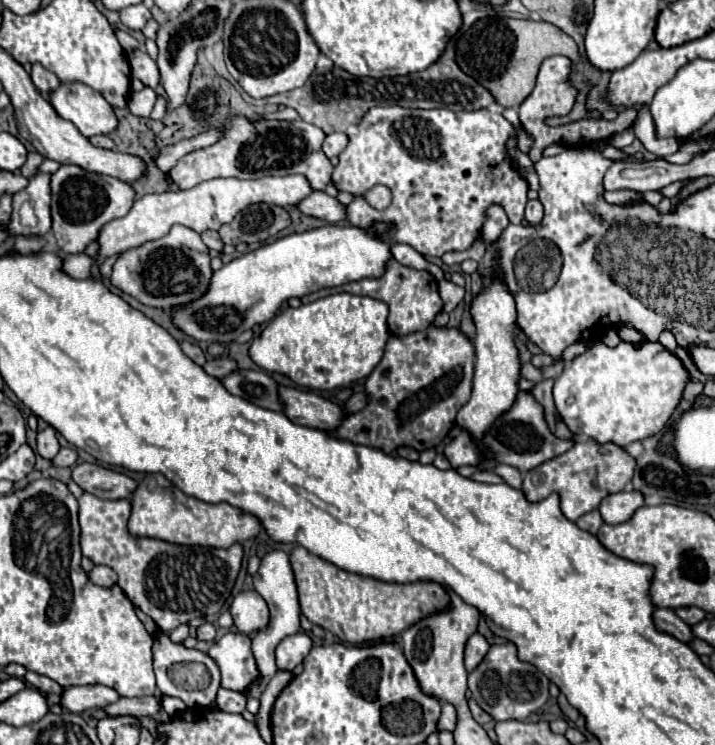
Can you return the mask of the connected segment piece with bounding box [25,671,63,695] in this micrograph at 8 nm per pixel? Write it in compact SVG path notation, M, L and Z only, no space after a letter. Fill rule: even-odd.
M27 671L25 675L25 683L29 683L31 687L39 689L41 693L55 693L55 695L61 695L63 693L63 687L59 683L55 683L53 679L49 677L43 677L39 673L33 673L33 671Z

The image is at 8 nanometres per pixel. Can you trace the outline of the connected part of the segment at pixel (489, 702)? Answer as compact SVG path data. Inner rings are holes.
M503 643L493 645L475 671L469 673L469 691L473 693L473 699L479 703L479 707L493 719L525 721L549 699L549 679L535 665L519 661L517 647L513 643Z

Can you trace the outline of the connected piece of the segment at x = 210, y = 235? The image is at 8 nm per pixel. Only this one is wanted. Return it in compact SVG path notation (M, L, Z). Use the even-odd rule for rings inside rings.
M205 231L201 237L203 237L203 243L209 249L215 249L215 251L221 251L223 249L223 241L221 241L221 237L219 237L217 231Z

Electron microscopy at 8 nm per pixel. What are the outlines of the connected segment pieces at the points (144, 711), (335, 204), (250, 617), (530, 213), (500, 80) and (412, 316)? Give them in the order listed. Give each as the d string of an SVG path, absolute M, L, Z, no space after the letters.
M151 695L151 697L141 697L141 699L119 699L115 703L109 703L107 707L101 707L105 715L133 715L133 717L143 717L143 715L155 715L161 705L161 695Z
M313 191L307 199L303 199L297 209L303 213L303 215L309 215L309 217L317 217L317 219L323 219L327 223L339 223L339 221L345 221L345 207L335 199L335 197L329 197L327 193L323 191Z
M243 591L231 605L231 615L241 633L255 633L269 621L269 609L257 591Z
M529 201L525 207L525 219L529 225L537 225L543 219L543 205L539 201Z
M479 19L457 39L455 47L455 63L461 71L471 75L479 85L487 87L501 107L519 107L531 95L537 83L539 65L551 55L565 55L575 61L579 51L575 41L555 25L529 19Z
M397 261L389 263L389 267L387 267L387 271L381 279L361 279L361 281L353 281L353 283L347 283L347 285L341 285L341 287L335 287L335 289L323 289L323 291L305 295L301 299L301 303L311 303L311 301L317 301L317 299L333 295L333 293L367 295L367 297L375 297L375 299L385 301L389 305L387 323L389 323L391 335L409 335L409 333L427 329L429 325L433 325L435 315L441 313L441 309L443 309L443 301L437 293L435 277L431 277L431 273L427 273L427 271L417 271L417 269L411 269L411 267L403 267Z

